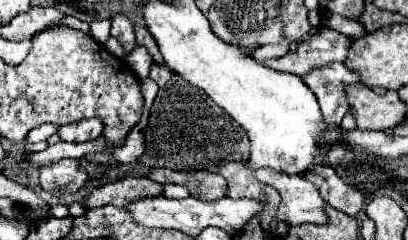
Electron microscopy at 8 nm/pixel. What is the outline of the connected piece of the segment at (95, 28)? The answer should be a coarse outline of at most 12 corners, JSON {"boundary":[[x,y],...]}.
{"boundary":[[111,21],[90,24],[91,36],[101,44],[110,37]]}

